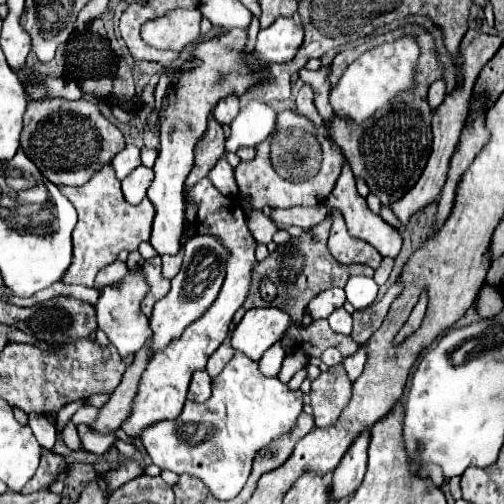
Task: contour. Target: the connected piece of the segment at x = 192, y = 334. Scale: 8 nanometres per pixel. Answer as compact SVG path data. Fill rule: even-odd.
M204 177L194 189L188 189L188 195L192 201L198 205L198 219L196 219L196 233L198 235L214 235L222 241L222 245L228 249L228 261L226 261L226 279L220 289L218 299L214 305L206 311L206 317L200 317L194 321L194 325L186 327L186 333L178 341L174 341L168 349L162 353L154 355L148 361L146 371L142 373L138 393L134 397L134 407L130 415L122 421L122 431L134 441L140 437L140 433L166 419L176 419L178 413L182 413L182 407L186 403L186 393L188 385L192 379L194 371L204 371L208 357L222 345L222 341L228 337L228 327L232 321L232 315L240 309L240 305L246 299L246 293L250 289L250 277L252 277L252 267L256 263L254 249L256 241L250 235L246 227L246 215L238 199L222 195L208 177Z

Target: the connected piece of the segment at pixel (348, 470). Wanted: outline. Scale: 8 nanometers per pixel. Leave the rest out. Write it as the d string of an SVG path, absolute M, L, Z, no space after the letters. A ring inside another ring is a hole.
M364 431L352 445L352 449L342 457L340 465L330 477L330 501L340 501L350 497L362 483L366 473L366 457L368 457L368 441L370 431Z

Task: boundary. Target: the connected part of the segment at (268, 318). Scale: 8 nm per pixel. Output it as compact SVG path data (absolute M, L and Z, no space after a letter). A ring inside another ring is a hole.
M250 309L232 331L230 343L236 351L242 351L250 359L258 361L268 347L282 339L288 327L290 317L286 317L280 309Z

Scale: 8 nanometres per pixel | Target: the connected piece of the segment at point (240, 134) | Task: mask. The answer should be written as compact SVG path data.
M258 99L250 101L248 107L238 113L234 125L230 125L232 135L225 143L225 151L234 153L242 145L256 147L260 141L274 133L274 125L276 125L274 109Z

